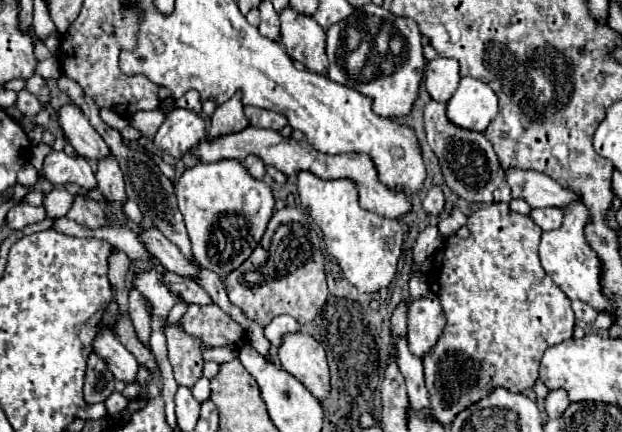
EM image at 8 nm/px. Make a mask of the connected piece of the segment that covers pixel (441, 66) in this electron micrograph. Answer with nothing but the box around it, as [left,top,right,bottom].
[424,57,460,103]

